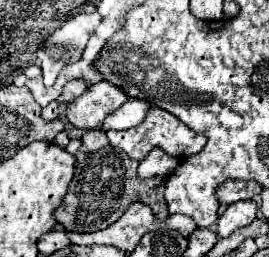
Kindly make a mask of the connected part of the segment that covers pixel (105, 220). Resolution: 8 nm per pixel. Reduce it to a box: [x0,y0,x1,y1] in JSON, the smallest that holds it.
[56,130,168,232]

